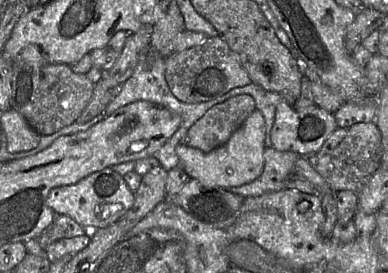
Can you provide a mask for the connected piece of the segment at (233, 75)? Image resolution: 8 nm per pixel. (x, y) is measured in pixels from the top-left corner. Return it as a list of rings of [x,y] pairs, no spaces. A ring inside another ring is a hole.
[[[220,36],[209,37],[201,45],[165,58],[165,80],[179,101],[193,104],[213,100],[236,87],[252,83],[237,54]]]

